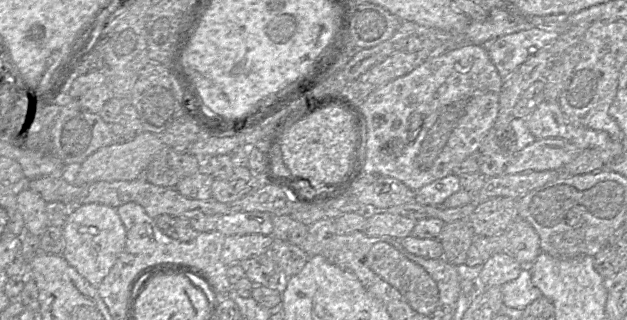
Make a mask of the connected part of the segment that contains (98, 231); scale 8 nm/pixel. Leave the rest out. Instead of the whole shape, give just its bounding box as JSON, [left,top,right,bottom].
[62,203,126,287]

